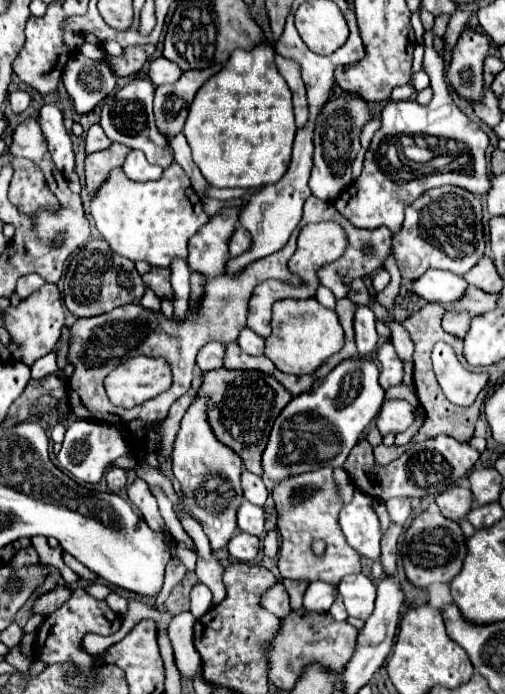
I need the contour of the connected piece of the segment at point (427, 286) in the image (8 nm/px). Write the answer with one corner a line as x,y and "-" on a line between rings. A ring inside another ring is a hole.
428,270
422,278
412,282
412,292
426,302
438,302
452,306
460,296
464,296
468,282
462,276
456,276
446,270

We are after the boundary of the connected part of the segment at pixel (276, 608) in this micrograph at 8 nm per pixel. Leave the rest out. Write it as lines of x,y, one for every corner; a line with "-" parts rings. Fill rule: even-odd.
276,582
270,590
264,592
262,596
262,606
276,614
278,618
286,618
290,614
290,604
288,604
288,594
280,582

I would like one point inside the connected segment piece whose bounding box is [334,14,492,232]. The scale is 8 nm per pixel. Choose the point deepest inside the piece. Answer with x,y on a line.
386,179

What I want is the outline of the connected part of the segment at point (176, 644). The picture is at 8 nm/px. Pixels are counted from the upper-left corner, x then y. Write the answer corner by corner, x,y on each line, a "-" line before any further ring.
178,612
168,624
168,636
174,648
176,666
182,676
194,678
194,672
200,668
202,660
194,648
194,622
196,618
190,612

